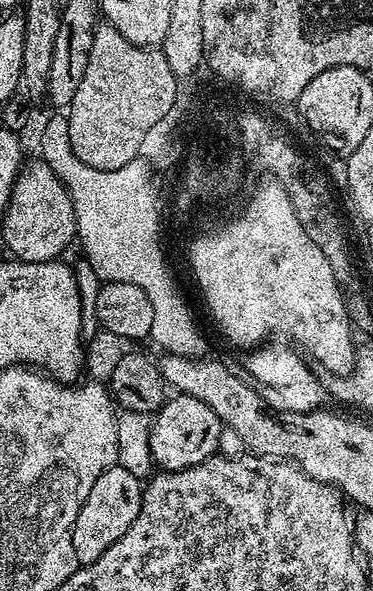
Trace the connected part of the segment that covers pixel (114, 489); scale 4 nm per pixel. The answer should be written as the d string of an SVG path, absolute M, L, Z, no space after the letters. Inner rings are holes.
M118 464L102 472L98 480L94 480L94 488L90 488L90 496L86 496L86 504L82 504L78 520L74 520L72 529L74 556L80 566L88 566L98 560L98 556L102 556L102 552L106 552L110 544L117 542L128 531L130 524L134 524L138 516L143 495L141 479L135 478Z

